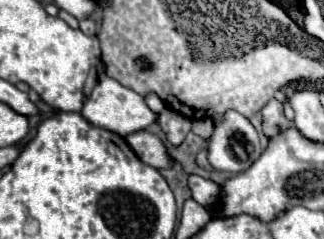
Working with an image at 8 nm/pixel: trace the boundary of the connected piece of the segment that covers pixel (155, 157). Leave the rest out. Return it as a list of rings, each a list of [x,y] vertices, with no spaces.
[[[149,131],[131,133],[127,137],[127,145],[133,149],[133,153],[137,153],[137,157],[143,163],[147,163],[155,169],[169,169],[175,165],[173,157],[167,153],[167,147],[163,145],[163,141]]]

